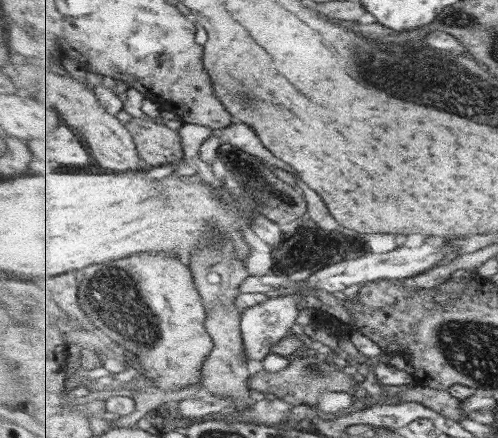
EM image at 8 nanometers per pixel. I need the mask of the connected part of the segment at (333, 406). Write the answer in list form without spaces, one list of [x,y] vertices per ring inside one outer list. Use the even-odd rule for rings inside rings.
[[[312,352],[303,356],[293,354],[287,357],[291,358],[291,363],[284,370],[268,372],[262,369],[251,375],[250,388],[257,390],[261,394],[274,394],[276,399],[285,400],[285,402],[293,404],[293,407],[307,405],[311,410],[316,409],[324,414],[335,416],[361,412],[376,405],[374,399],[367,392],[363,392],[362,379],[357,374],[350,376],[336,371],[333,365],[318,360]],[[337,387],[341,392],[333,391]]]

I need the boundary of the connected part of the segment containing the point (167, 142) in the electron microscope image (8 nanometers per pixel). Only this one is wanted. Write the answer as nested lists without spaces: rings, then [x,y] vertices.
[[[134,118],[126,127],[133,135],[141,159],[149,166],[172,165],[185,155],[178,131],[141,118]]]

